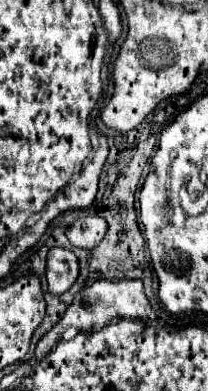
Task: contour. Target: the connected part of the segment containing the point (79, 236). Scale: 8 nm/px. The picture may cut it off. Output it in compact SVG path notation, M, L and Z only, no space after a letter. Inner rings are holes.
M82 216L78 218L70 228L68 228L68 240L76 248L86 248L92 250L96 248L108 232L108 224L100 216Z

